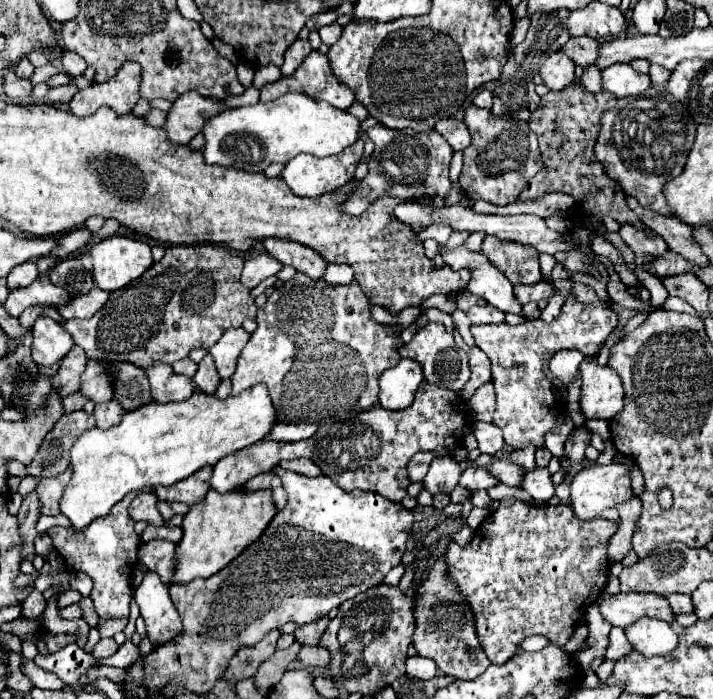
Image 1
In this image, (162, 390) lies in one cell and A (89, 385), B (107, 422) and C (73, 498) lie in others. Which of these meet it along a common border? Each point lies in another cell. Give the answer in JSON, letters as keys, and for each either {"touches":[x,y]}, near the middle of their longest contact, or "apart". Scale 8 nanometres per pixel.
{"A":"apart","B":"apart","C":{"touches":[174,401]}}

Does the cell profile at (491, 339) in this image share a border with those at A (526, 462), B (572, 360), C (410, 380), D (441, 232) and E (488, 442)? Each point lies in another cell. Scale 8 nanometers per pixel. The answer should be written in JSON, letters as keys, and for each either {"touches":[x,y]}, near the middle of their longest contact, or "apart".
{"A":{"touches":[527,445]},"B":{"touches":[570,349]},"C":"apart","D":"apart","E":{"touches":[500,430]}}

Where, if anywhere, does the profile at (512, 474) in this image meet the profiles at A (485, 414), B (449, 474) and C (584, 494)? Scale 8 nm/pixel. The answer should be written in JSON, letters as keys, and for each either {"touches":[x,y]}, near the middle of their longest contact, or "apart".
{"A":"apart","B":"apart","C":"apart"}

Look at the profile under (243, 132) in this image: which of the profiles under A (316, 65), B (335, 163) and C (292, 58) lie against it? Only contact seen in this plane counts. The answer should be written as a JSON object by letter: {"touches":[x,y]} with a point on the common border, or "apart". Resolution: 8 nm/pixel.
{"A":{"touches":[308,96]},"B":{"touches":[323,156]},"C":"apart"}

